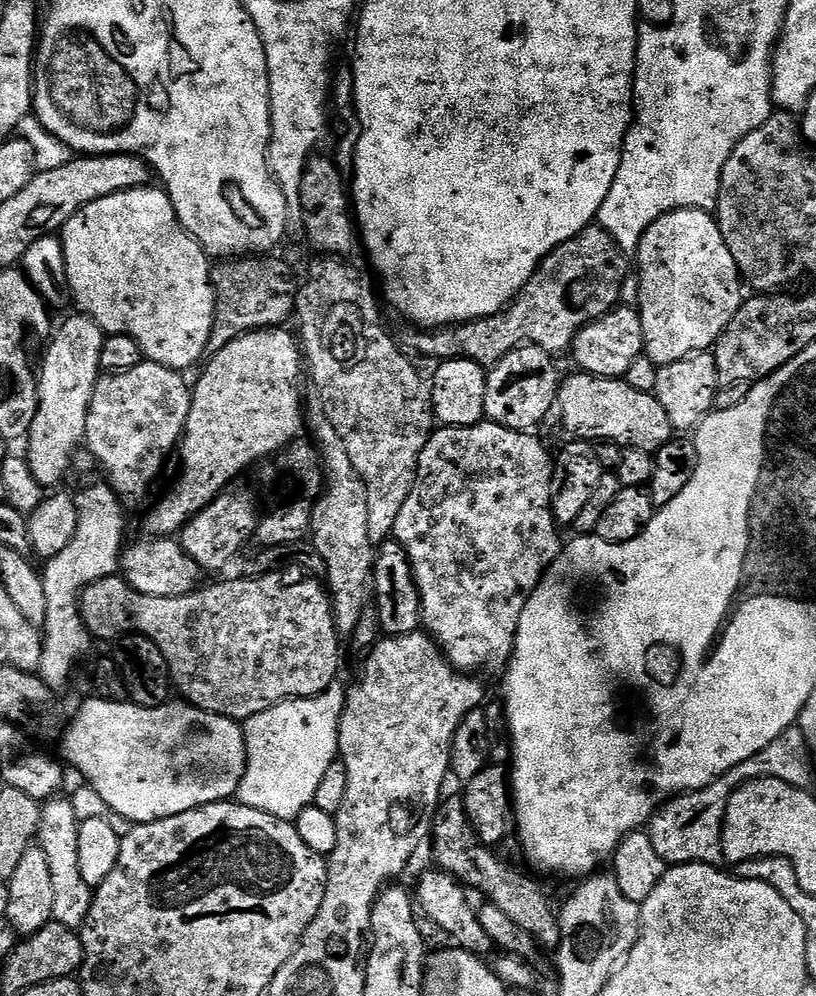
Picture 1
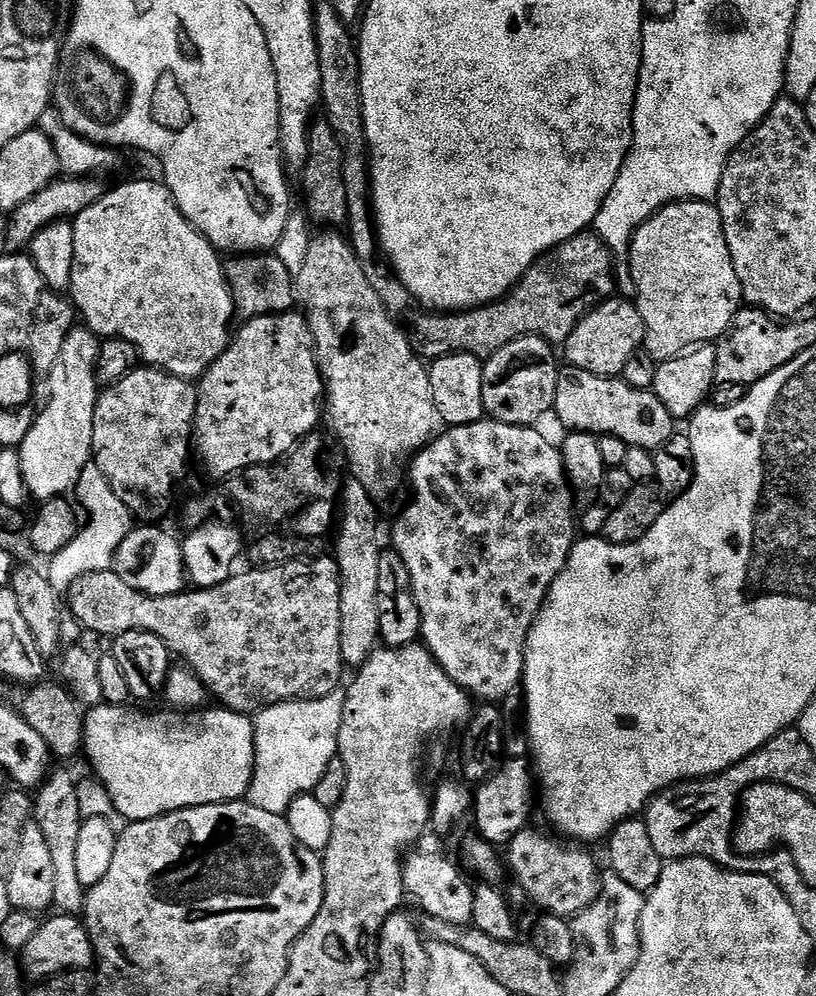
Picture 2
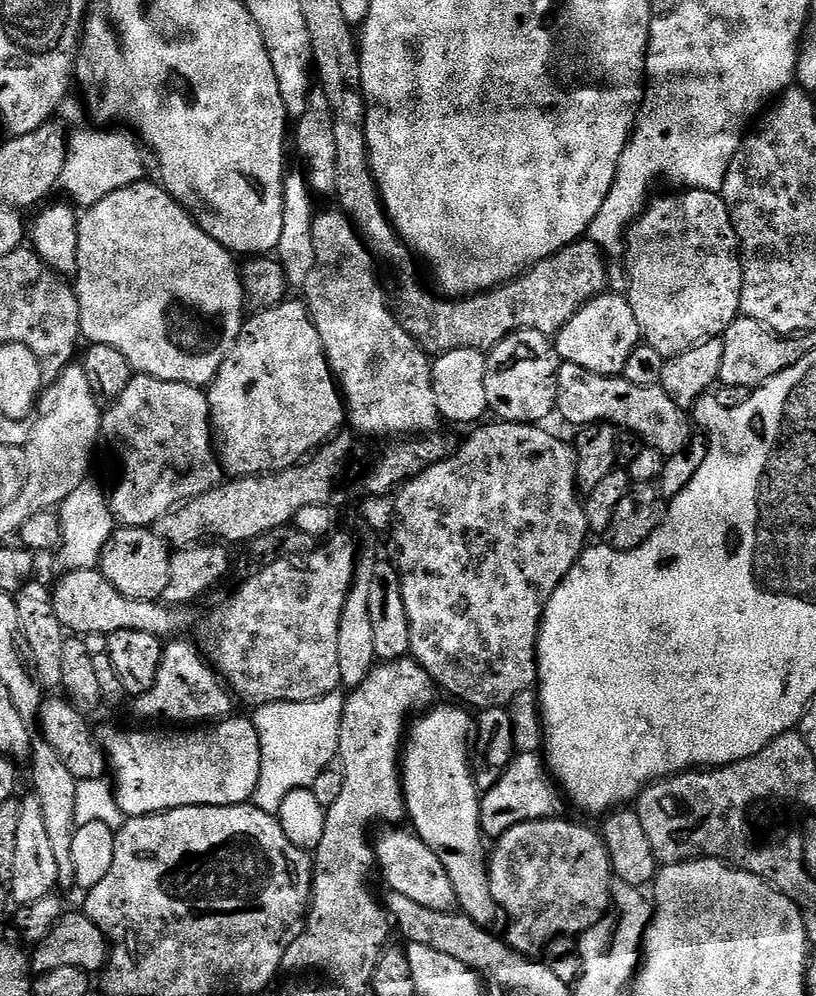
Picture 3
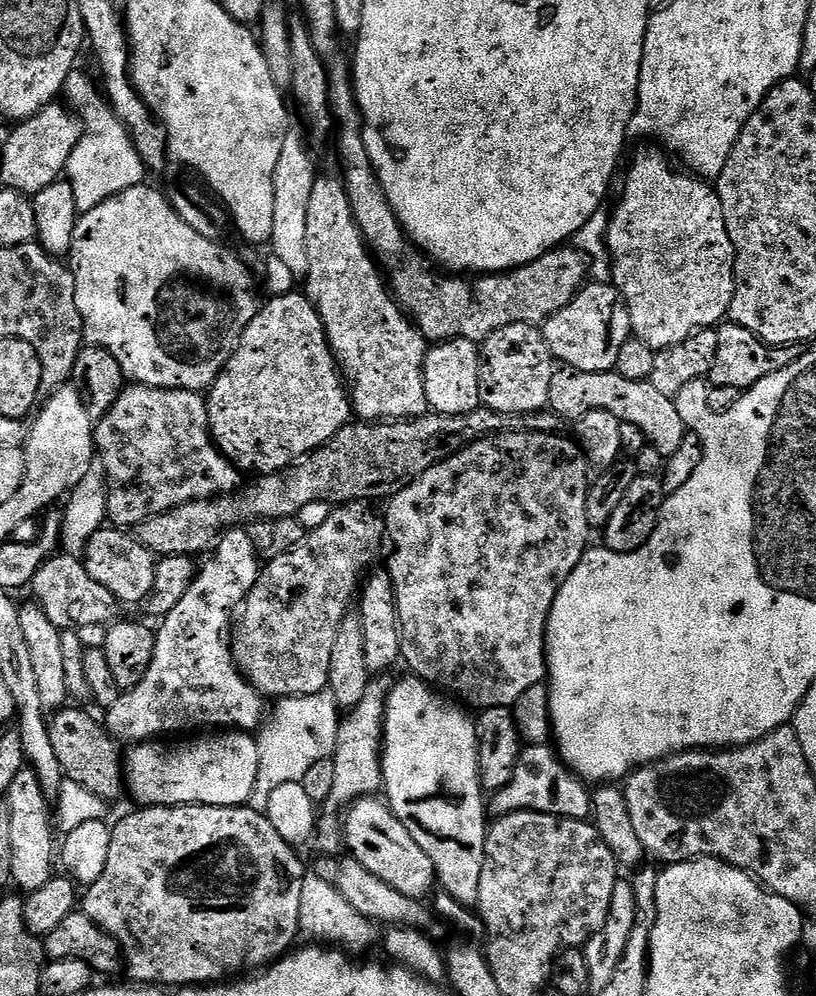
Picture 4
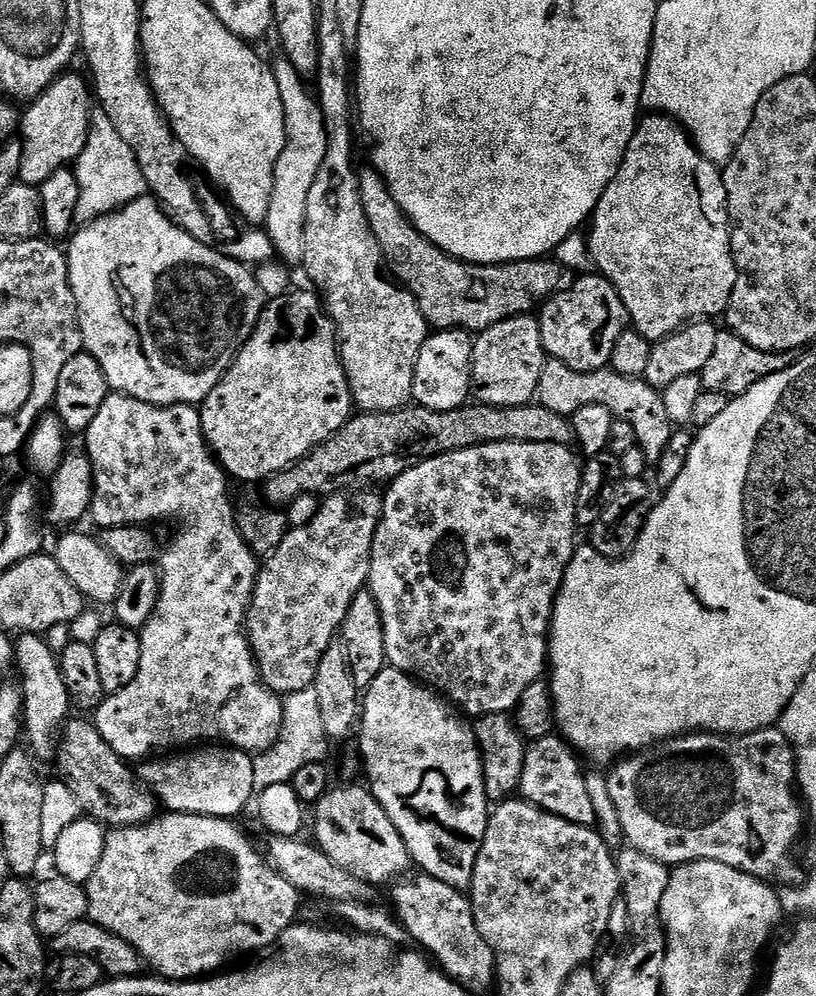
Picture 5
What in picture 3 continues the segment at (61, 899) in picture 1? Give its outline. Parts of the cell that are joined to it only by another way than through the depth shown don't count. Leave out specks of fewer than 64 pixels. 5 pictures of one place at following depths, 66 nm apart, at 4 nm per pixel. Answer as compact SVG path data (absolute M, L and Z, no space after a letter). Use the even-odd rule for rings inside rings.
M43 738L33 739L30 765L32 764L31 791L36 801L42 806L42 819L46 822L46 835L50 838L50 846L54 850L54 859L58 862L58 884L61 889L76 888L74 866L70 858L70 850L74 844L74 834L78 827L74 818L74 790L77 780L74 774L58 758L58 750L50 746Z

